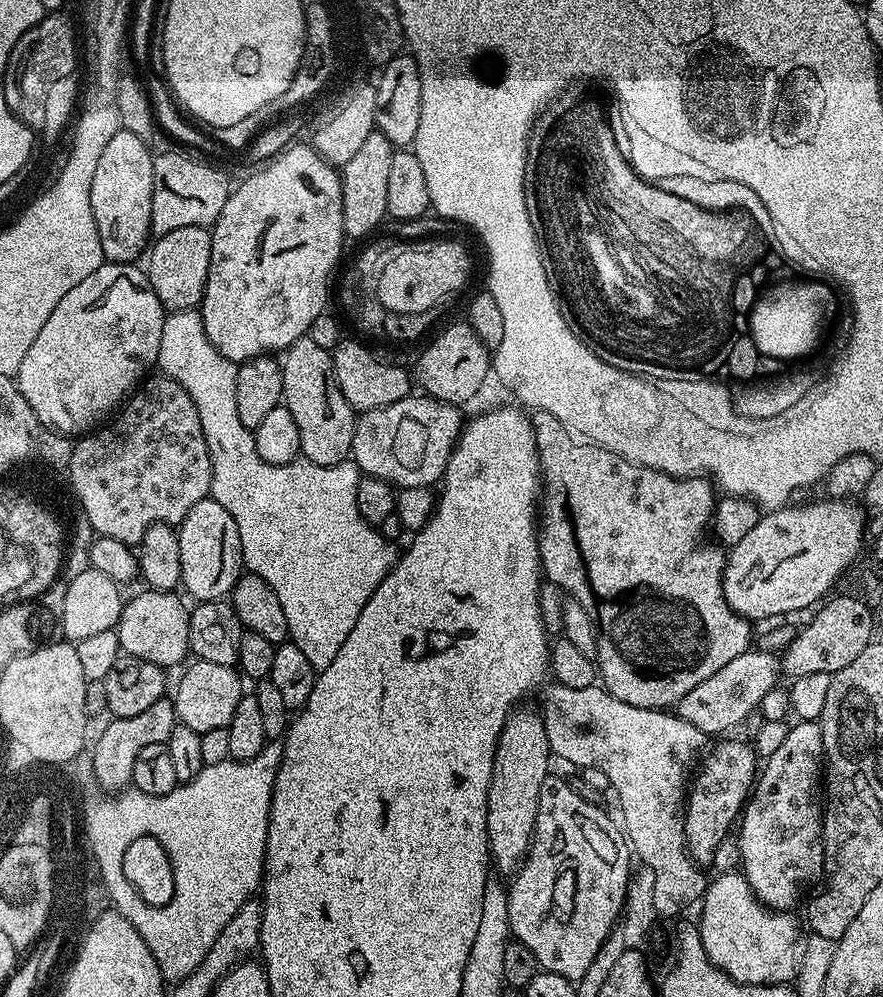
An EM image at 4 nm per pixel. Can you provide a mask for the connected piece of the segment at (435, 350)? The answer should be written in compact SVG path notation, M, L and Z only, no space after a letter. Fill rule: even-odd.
M466 322L452 324L434 336L423 345L424 353L416 364L416 372L414 368L415 383L424 387L421 389L425 396L447 404L464 406L467 400L472 400L479 394L484 379L490 376L490 349Z

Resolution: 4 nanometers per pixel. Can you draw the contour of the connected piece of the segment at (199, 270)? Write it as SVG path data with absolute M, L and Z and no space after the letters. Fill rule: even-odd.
M181 226L178 230L170 230L170 234L155 237L146 256L146 271L150 286L154 294L158 294L158 302L165 310L181 312L187 308L196 308L203 300L211 249L212 233L208 228Z

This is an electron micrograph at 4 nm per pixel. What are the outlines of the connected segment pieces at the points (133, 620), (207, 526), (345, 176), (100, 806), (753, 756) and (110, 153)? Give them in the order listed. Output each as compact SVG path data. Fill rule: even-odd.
M143 590L132 601L130 599L123 605L120 614L119 623L116 625L116 633L120 639L120 650L125 657L133 660L145 660L151 664L159 664L161 668L171 669L171 664L176 664L185 655L189 655L188 647L188 617L189 609L184 609L182 601L176 597L175 591L170 592L154 592L151 590Z
M206 498L202 502L194 502L186 514L186 518L178 525L178 558L182 562L183 591L193 596L193 601L222 600L231 593L232 587L240 581L244 559L242 558L242 542L238 538L238 526L234 518L230 518L230 510L217 500Z
M377 130L354 153L354 158L342 166L340 185L342 186L342 226L349 241L360 240L368 236L376 227L385 223L388 216L386 206L386 182L390 178L390 158L394 147Z
M265 743L264 749L249 760L231 758L217 764L205 764L203 770L192 780L177 783L174 790L165 796L142 794L135 790L121 790L115 794L100 794L91 800L87 807L88 827L86 840L92 849L90 855L95 860L100 875L98 877L103 891L113 900L115 911L121 912L142 934L150 954L158 962L158 970L165 981L184 980L206 958L214 938L234 918L234 914L247 900L253 899L252 892L261 887L264 878L264 851L268 837L268 808L272 804L272 787L276 781L276 772L280 769L282 748L279 743ZM153 836L165 848L169 856L174 880L173 897L161 908L152 908L144 904L134 886L127 881L124 859L135 839Z
M724 740L721 744L716 744L712 749L707 749L703 757L704 765L700 768L700 773L695 773L690 787L686 792L686 803L683 805L684 814L684 847L688 849L689 856L698 866L705 866L716 856L716 851L720 848L720 843L728 836L728 831L733 831L734 825L741 819L744 805L748 803L753 787L758 779L758 757L756 749L751 743L743 744L740 740Z
M121 131L110 138L98 170L94 170L94 183L90 186L90 206L94 210L94 226L102 238L105 261L131 264L145 255L152 236L152 195L154 194L153 153L149 145L137 134Z

